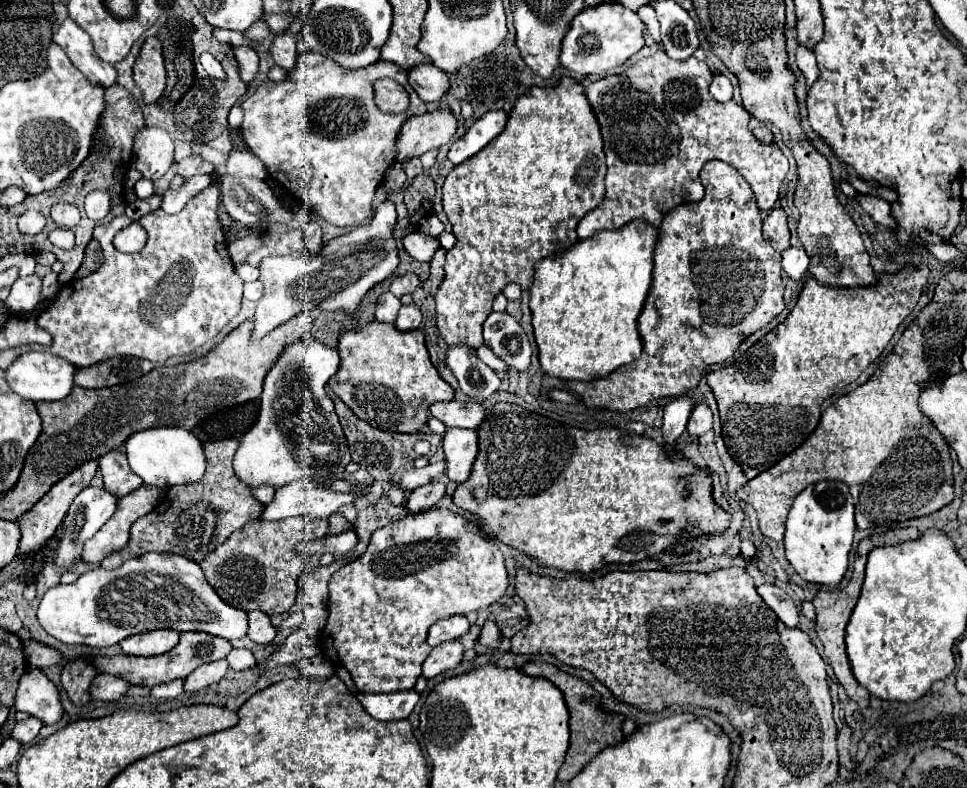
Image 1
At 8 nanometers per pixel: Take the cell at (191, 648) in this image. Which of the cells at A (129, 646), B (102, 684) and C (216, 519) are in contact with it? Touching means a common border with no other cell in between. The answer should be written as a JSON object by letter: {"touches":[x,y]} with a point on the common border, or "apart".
{"A":{"touches":[154,654]},"B":{"touches":[117,676]},"C":"apart"}

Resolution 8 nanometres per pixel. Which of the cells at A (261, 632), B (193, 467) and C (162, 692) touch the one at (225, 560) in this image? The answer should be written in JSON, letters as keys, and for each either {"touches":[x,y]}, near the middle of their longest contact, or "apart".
{"A":{"touches":[259,610]},"B":"apart","C":"apart"}

